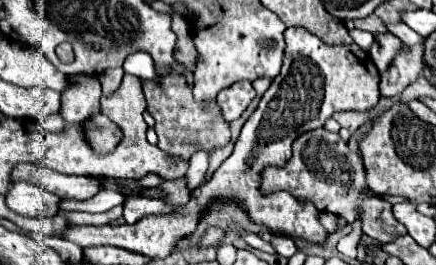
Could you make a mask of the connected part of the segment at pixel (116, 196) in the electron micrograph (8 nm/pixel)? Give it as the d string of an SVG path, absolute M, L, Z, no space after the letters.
M102 189L100 193L96 193L92 199L88 201L62 201L62 211L88 211L88 213L102 213L108 211L116 205L124 205L126 203L126 195L120 191L108 191Z

